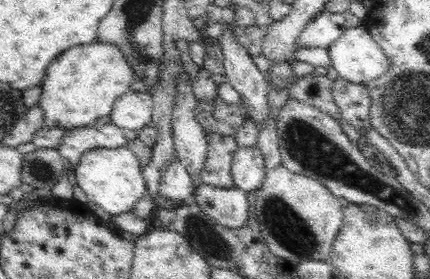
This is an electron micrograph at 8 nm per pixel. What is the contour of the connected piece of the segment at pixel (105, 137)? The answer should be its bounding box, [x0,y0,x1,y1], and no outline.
[56,123,137,167]

